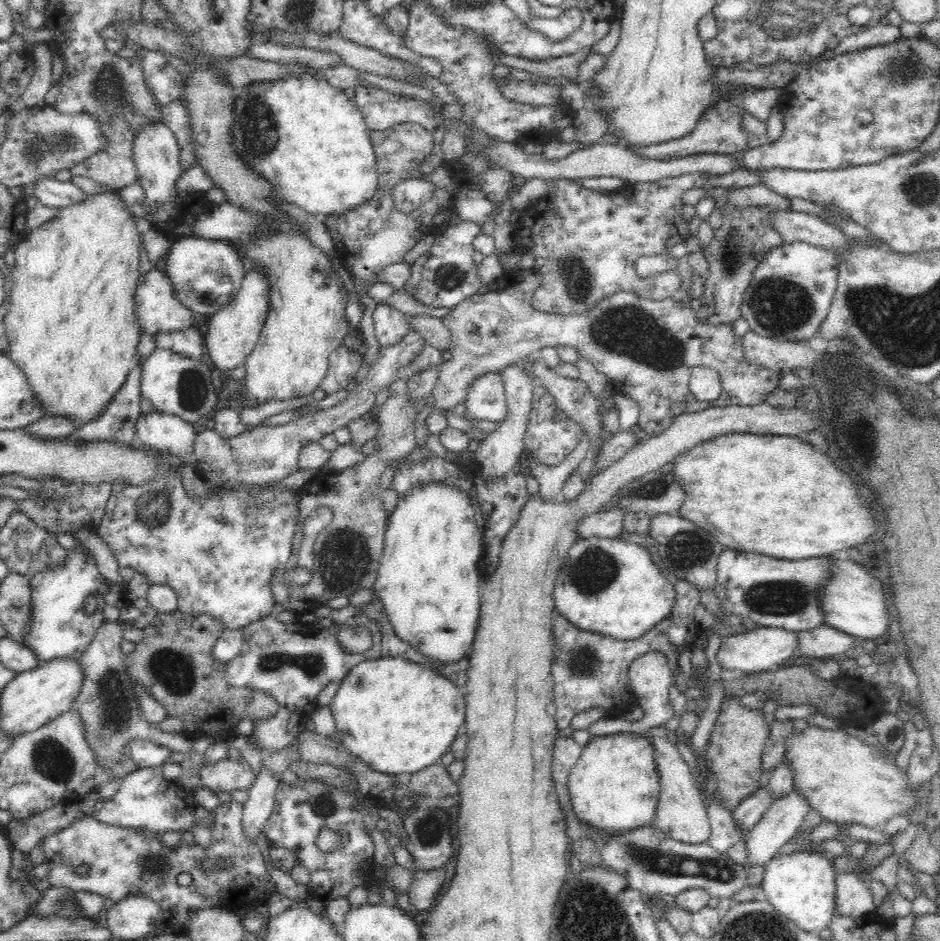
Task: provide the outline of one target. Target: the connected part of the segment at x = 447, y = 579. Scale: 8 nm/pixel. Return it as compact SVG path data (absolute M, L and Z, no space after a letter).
M426 482L420 486L410 488L408 492L404 492L404 496L399 496L393 511L387 520L387 528L384 532L382 556L380 559L379 569L377 570L377 580L372 586L374 591L374 599L378 599L384 606L389 622L395 630L399 638L406 643L412 645L416 651L424 654L430 659L440 662L454 662L461 660L465 653L471 651L472 642L476 634L476 627L479 622L480 615L480 585L482 580L482 556L483 556L483 540L479 532L479 526L476 524L475 510L472 506L470 497L456 484L444 484L443 482Z

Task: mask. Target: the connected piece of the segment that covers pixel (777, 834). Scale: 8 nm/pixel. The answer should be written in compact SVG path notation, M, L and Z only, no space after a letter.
M792 788L788 794L774 799L762 818L749 830L744 840L748 852L747 864L765 866L770 860L773 860L780 846L784 846L796 832L799 832L804 817L810 812L810 809L807 798L800 794L797 788Z

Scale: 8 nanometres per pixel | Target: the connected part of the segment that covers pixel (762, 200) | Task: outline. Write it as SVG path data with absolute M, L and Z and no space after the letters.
M764 183L741 189L728 188L726 198L727 202L731 202L736 208L769 206L776 210L794 211L790 198L770 190Z

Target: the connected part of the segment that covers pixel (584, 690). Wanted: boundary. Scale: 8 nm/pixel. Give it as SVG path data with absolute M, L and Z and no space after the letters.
M556 611L552 616L552 623L552 701L557 711L557 729L569 736L572 718L589 708L602 706L606 710L606 715L611 717L629 717L634 714L636 696L629 680L628 666L637 657L649 651L662 652L668 657L668 663L674 670L678 667L677 655L685 650L684 646L677 648L668 641L667 633L672 626L671 615L635 640L616 640L612 636L580 630Z

